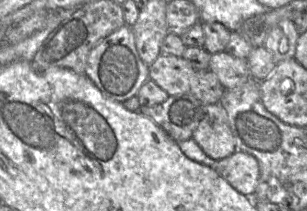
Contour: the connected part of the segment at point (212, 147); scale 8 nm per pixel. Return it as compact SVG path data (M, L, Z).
M220 103L201 107L201 119L192 139L212 159L224 159L236 151L226 110Z

